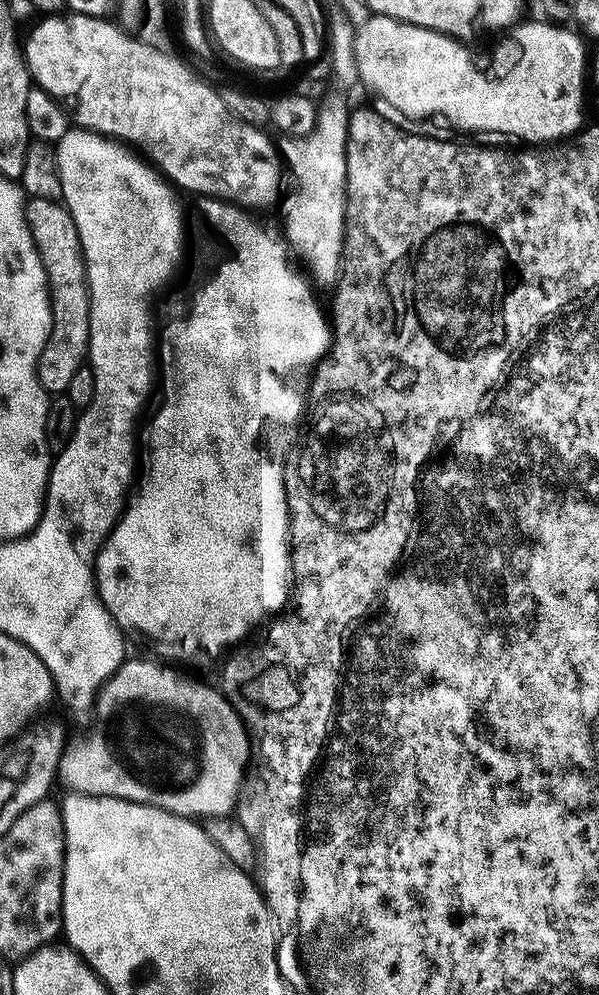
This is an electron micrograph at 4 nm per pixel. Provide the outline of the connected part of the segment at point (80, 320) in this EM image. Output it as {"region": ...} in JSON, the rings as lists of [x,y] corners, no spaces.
{"region":[[[31,198],[24,205],[24,217],[28,219],[32,241],[36,243],[48,279],[48,300],[52,303],[52,329],[36,363],[36,377],[45,392],[64,394],[74,379],[74,373],[85,367],[88,359],[90,298],[82,242],[78,238],[78,226],[74,226],[74,218],[61,201]]]}

